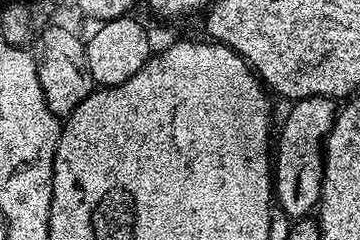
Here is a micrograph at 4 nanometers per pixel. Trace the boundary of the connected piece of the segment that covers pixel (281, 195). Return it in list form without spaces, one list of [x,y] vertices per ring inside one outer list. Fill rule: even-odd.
[[[304,97],[302,101],[292,102],[288,107],[289,114],[281,125],[281,134],[275,137],[275,160],[271,165],[271,173],[275,178],[275,201],[278,206],[281,204],[282,211],[289,219],[308,218],[321,204],[321,184],[325,174],[323,146],[337,118],[339,105],[331,97]]]

